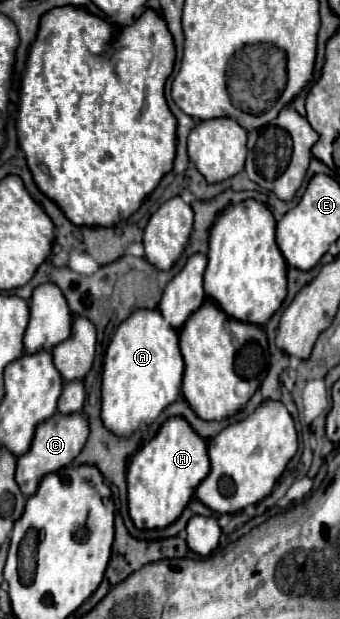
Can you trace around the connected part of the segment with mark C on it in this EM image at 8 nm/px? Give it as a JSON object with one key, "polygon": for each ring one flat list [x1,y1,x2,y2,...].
{"polygon":[[56,413,52,419,40,423,30,449,22,457,18,457,18,463,16,463,16,483,20,491,24,491,26,497,34,495,44,475,56,473,68,467,80,455,86,439,88,439,88,421,82,413,76,413,76,415]]}

